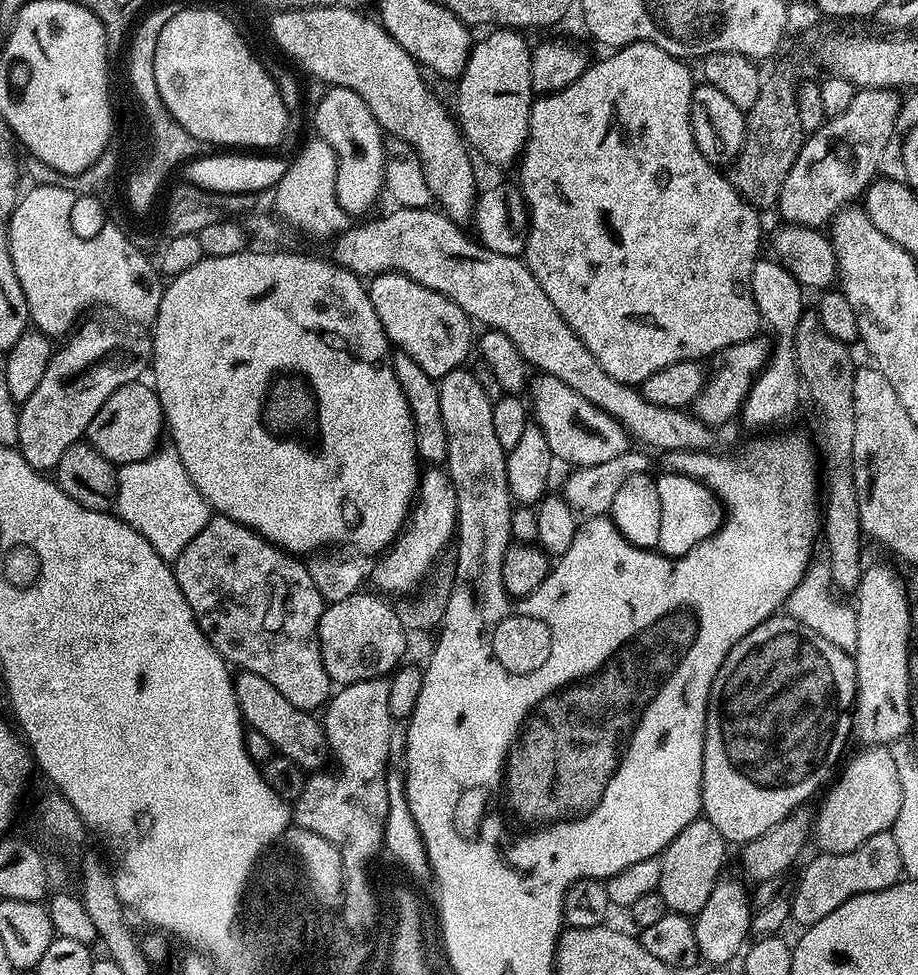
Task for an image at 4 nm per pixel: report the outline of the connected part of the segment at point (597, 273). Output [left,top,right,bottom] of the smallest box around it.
[518,40,762,386]

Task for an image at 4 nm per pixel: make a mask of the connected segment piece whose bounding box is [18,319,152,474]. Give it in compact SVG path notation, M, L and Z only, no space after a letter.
M87 320L61 343L65 343L61 348L59 345L53 351L46 374L42 374L42 382L38 382L38 390L18 408L18 450L37 472L51 473L62 454L66 454L70 446L81 443L90 418L98 414L102 402L106 402L118 386L141 379L152 363L152 341L147 335L131 336L112 324Z

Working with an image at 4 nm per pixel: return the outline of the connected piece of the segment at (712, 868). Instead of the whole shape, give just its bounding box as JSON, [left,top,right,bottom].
[660,818,730,918]

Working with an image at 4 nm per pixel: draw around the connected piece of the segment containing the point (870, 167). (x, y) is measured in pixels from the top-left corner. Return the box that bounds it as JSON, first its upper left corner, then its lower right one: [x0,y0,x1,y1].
[778,88,901,229]

